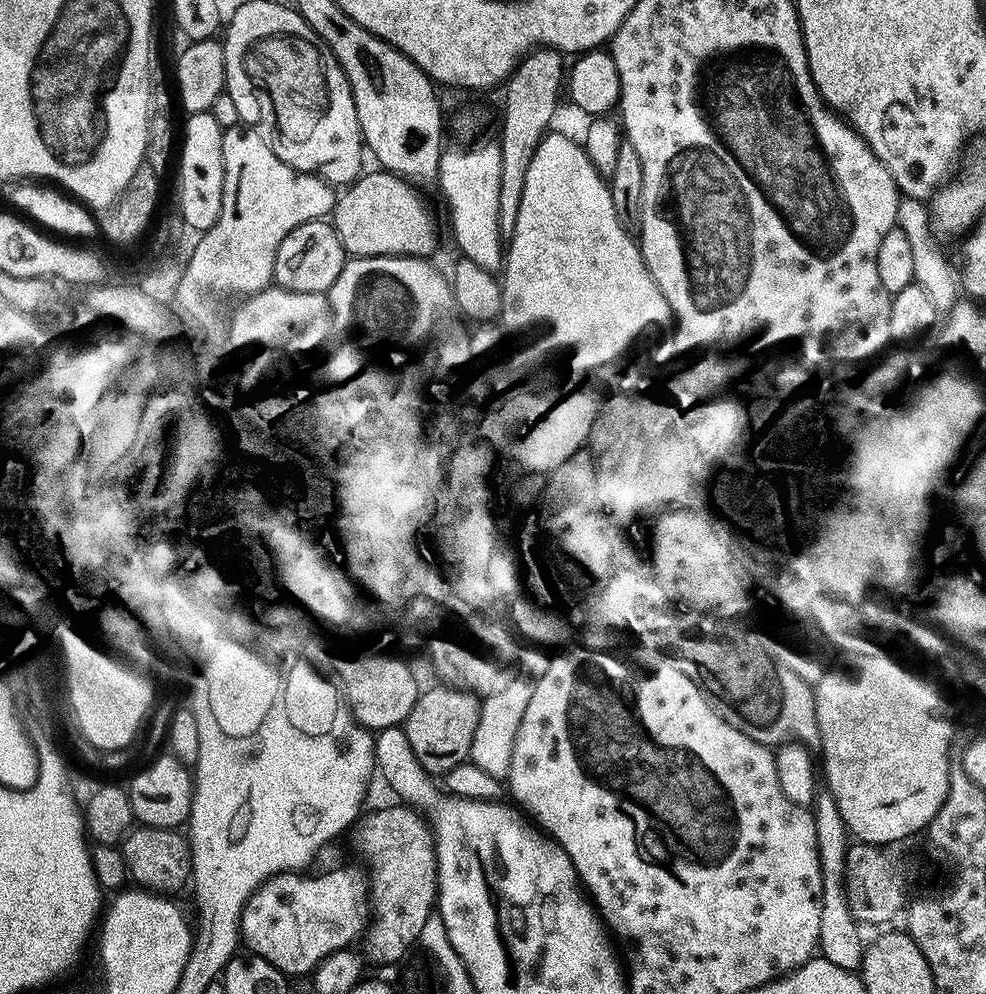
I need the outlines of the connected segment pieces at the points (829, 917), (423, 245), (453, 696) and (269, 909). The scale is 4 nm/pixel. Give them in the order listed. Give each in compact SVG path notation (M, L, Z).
M827 790L817 791L814 815L816 817L816 845L820 855L822 886L824 887L824 893L820 899L822 902L822 926L820 927L818 952L823 959L834 962L839 968L844 968L848 972L856 972L864 962L866 940L860 937L861 925L852 915L852 906L846 887L848 870L846 854L850 847L850 833L844 827L842 818L838 814L838 806Z
M365 171L355 182L347 185L337 195L336 203L330 213L330 223L336 229L345 253L354 256L418 256L431 257L436 248L436 216L417 185L392 172Z
M429 687L421 691L402 727L421 766L429 774L443 774L469 759L475 728L479 725L481 701L463 688Z
M329 867L313 880L304 876L308 874L281 872L260 885L240 913L238 932L243 943L244 940L248 943L247 951L272 963L288 978L304 975L307 977L315 972L328 955L347 949L352 944L351 940L356 940L359 936L361 939L370 923L370 890L365 873L359 867L336 867Z

